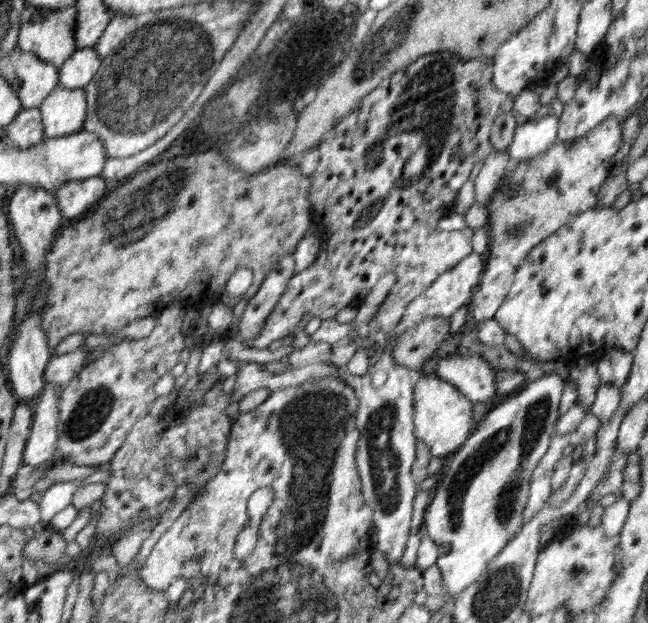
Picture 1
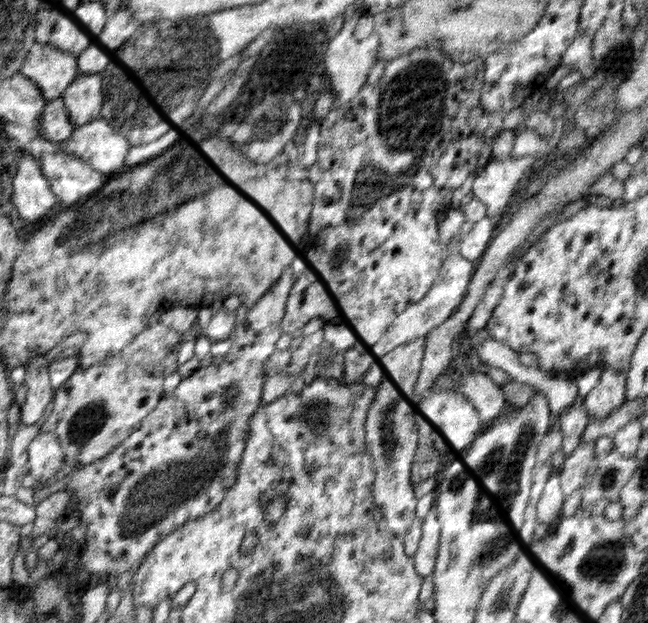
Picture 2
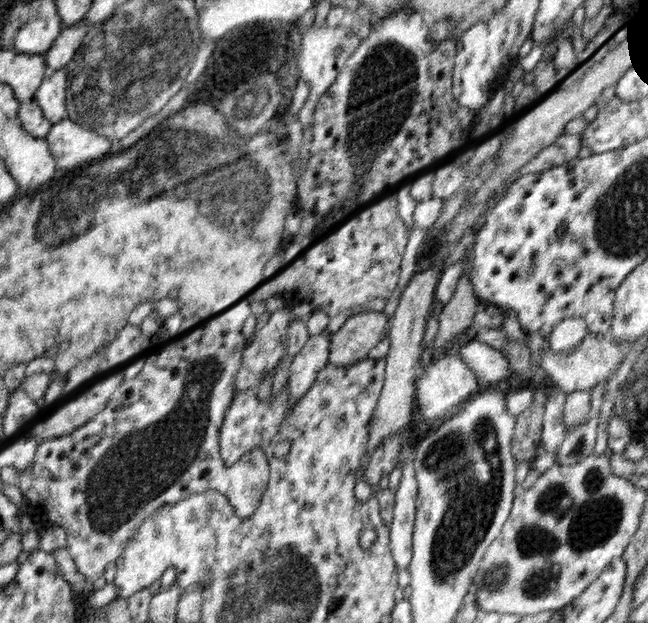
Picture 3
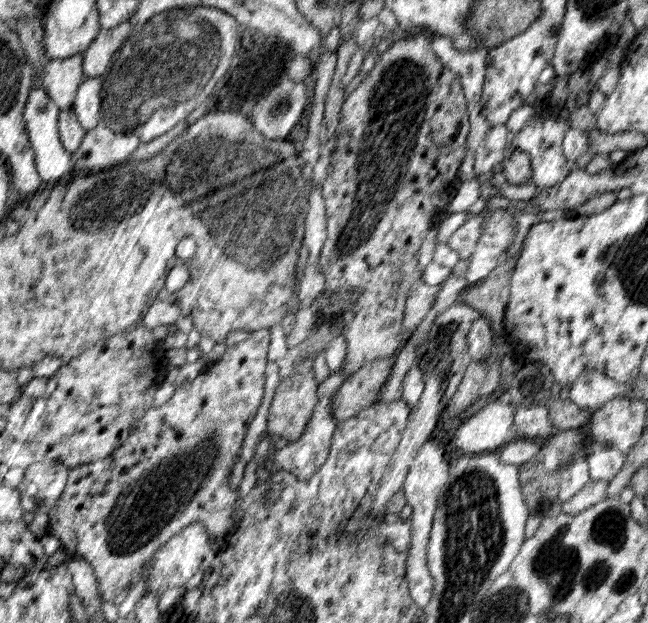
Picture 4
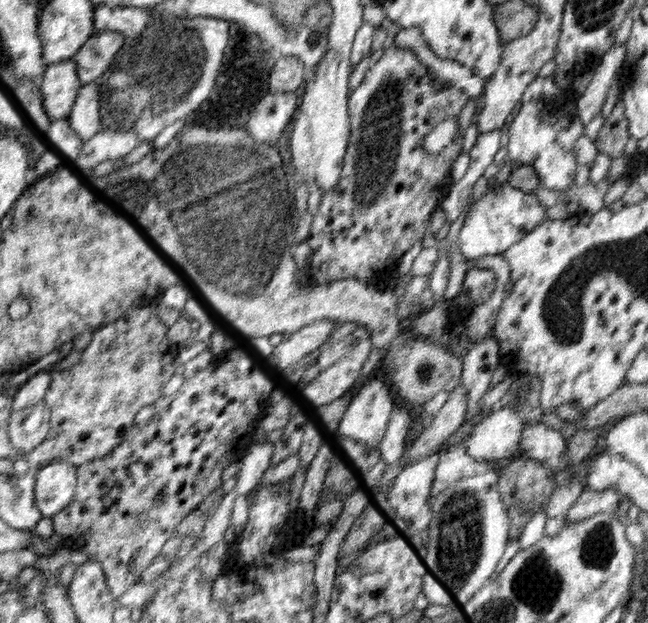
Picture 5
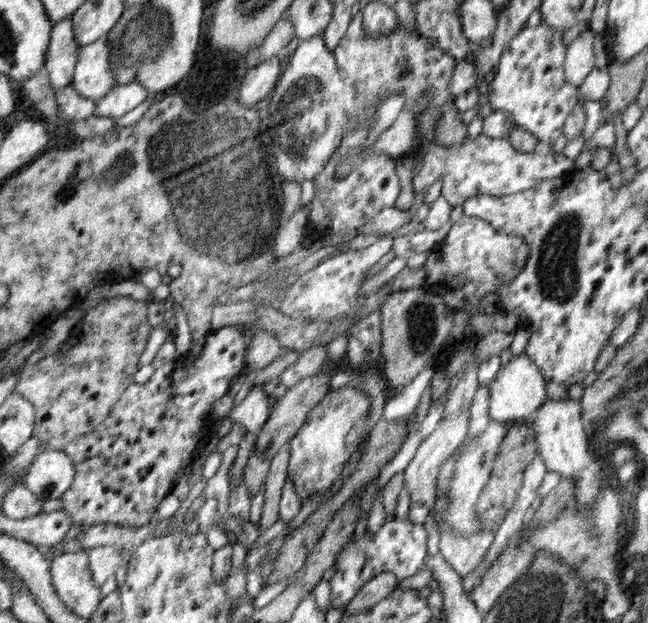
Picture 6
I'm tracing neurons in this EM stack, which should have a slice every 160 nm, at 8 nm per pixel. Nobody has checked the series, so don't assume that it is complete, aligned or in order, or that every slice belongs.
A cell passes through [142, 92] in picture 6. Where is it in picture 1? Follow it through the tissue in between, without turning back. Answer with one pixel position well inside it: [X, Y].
[82, 156]

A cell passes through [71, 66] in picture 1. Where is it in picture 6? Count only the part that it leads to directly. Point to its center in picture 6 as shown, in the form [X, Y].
[102, 11]

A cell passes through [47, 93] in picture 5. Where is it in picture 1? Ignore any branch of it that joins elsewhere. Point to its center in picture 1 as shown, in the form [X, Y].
[34, 80]

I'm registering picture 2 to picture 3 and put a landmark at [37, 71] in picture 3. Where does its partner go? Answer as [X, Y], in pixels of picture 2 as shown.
[79, 67]

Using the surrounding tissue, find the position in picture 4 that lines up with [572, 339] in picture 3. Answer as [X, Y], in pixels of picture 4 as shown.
[599, 382]

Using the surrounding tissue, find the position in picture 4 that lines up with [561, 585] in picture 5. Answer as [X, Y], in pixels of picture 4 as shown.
[570, 577]

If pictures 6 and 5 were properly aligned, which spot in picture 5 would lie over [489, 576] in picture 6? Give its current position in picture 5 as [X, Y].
[482, 621]

